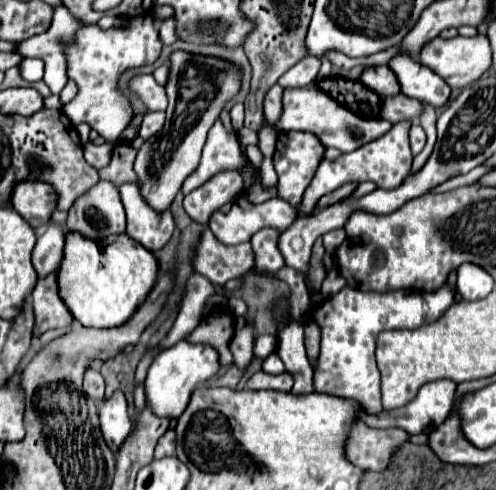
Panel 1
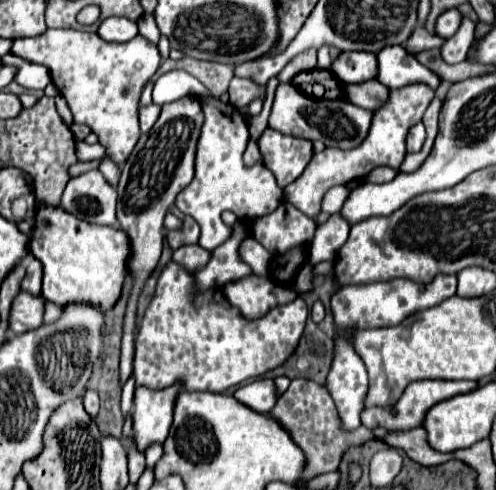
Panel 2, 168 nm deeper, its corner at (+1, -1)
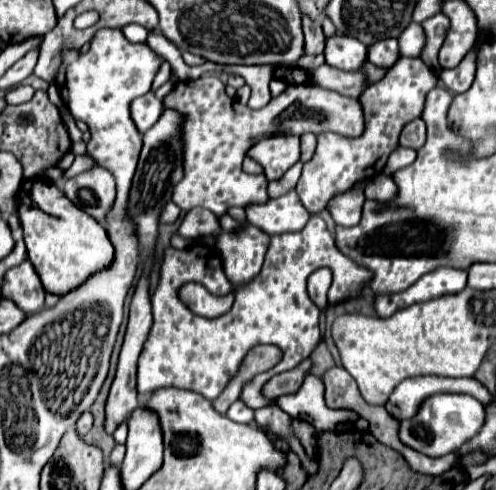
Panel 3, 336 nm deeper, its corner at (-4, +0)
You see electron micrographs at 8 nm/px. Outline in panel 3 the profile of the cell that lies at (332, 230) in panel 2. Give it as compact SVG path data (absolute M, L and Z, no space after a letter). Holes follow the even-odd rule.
M357 189L357 191L347 191L347 193L337 195L335 199L329 201L327 207L329 207L331 217L335 219L337 225L341 225L341 227L353 227L361 219L361 207L363 207L363 203L365 203L363 191Z

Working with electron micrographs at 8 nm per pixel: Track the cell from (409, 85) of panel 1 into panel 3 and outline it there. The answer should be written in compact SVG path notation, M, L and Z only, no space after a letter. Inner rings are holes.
M389 39L389 41L381 41L381 43L377 43L377 45L371 45L369 49L367 49L367 53L369 53L369 63L373 63L375 67L379 67L379 69L391 69L397 61L399 61L399 43L397 43L397 39Z

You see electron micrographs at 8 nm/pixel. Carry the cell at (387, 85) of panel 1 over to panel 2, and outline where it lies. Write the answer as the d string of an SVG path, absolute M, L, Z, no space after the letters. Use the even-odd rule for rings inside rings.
M340 52L340 56L330 66L332 74L346 84L360 84L376 78L378 66L376 56L368 52Z

